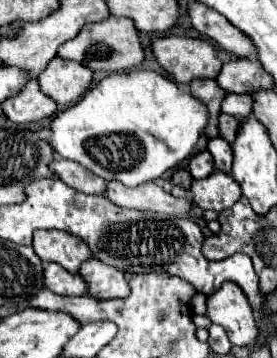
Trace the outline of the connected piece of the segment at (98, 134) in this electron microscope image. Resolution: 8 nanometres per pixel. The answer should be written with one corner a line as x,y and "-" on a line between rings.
133,70
125,74
117,72
105,76
75,106
55,116
55,120
51,122
53,136
49,144
61,158
79,162
89,172
101,176
107,182
119,180
125,186
139,186
161,178
165,172
169,172
179,162
189,158
207,122
209,122
207,106
191,92
181,92
175,80
149,70

